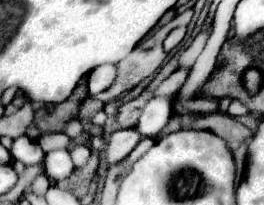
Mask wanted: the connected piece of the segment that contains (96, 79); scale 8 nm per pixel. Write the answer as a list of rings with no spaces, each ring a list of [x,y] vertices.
[[[102,64],[102,66],[94,68],[88,76],[90,96],[96,96],[96,94],[108,90],[112,86],[112,82],[116,80],[116,74],[118,74],[118,68],[114,64]]]

